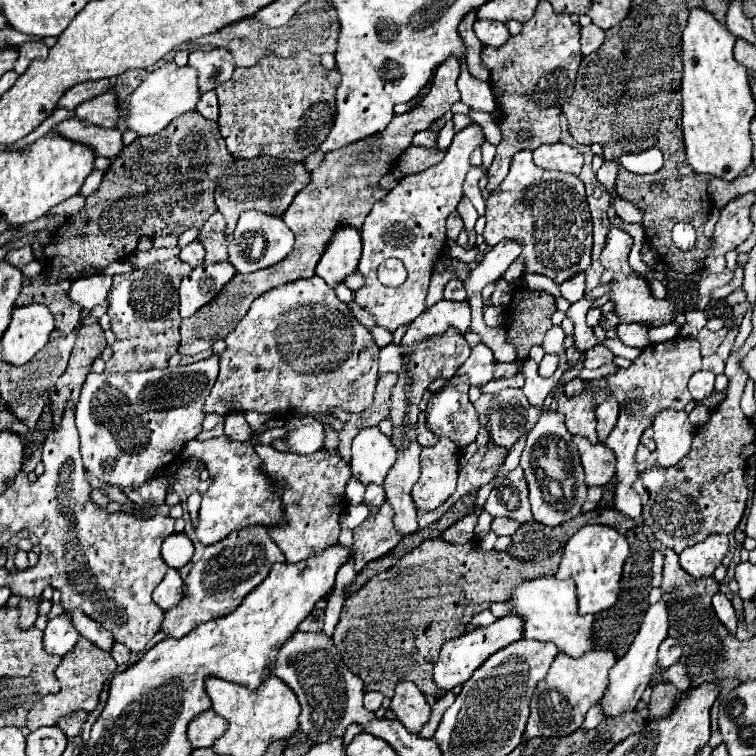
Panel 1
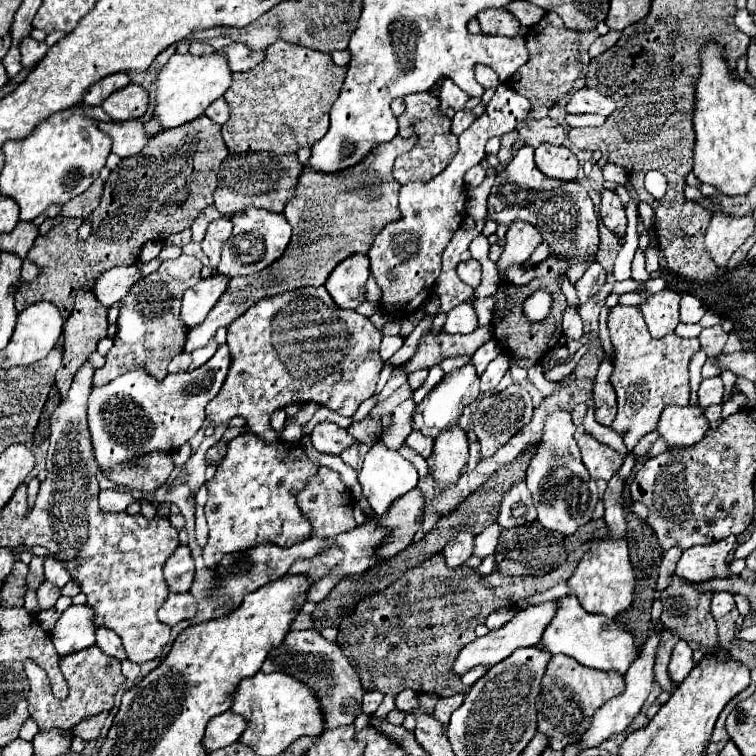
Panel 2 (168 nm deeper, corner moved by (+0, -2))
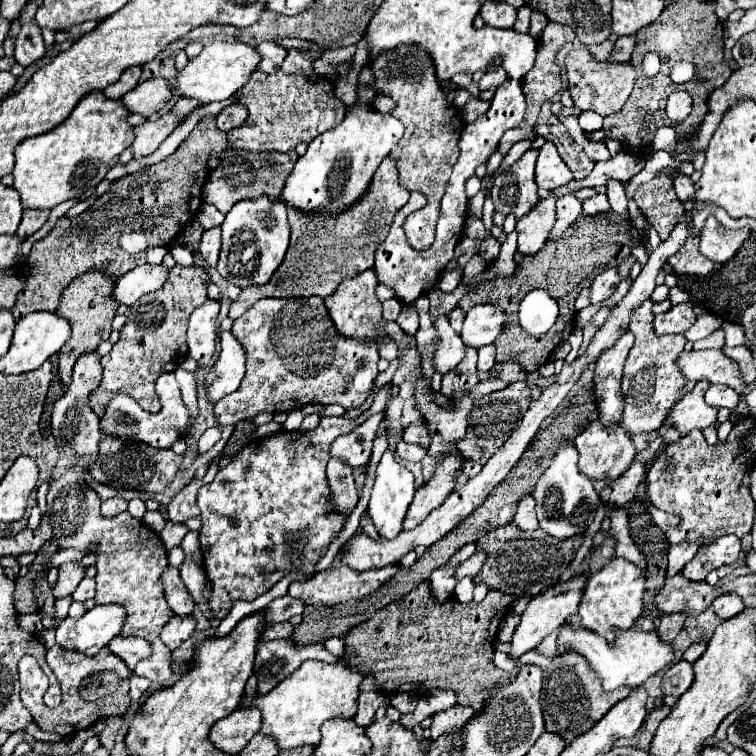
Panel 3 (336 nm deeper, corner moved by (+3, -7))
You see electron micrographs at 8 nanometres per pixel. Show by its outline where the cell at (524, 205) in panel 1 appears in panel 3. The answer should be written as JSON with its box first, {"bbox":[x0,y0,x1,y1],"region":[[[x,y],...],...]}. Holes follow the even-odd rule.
{"bbox":[492,150,540,218],"region":[[[528,150],[514,166],[496,176],[492,186],[492,200],[496,212],[522,218],[524,214],[528,214],[528,210],[536,208],[536,204],[540,202],[538,186],[534,182],[536,156],[538,150]]]}

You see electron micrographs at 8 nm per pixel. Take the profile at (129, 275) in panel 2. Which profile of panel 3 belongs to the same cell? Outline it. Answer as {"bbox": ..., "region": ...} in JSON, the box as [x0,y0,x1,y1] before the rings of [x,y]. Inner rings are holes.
{"bbox":[112,264,168,304],"region":[[[150,264],[136,266],[134,270],[126,272],[116,280],[112,296],[118,304],[134,304],[142,294],[154,292],[156,288],[160,288],[166,276],[168,276],[168,270],[164,270],[162,266],[150,266]]]}

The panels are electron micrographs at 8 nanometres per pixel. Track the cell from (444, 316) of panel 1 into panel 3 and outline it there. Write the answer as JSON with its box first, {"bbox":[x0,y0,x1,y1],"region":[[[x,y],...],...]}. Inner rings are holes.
{"bbox":[460,304,506,348],"region":[[[482,304],[468,310],[464,318],[464,326],[460,332],[460,338],[466,346],[482,348],[486,344],[492,344],[496,336],[502,332],[506,324],[506,318],[500,308]]]}

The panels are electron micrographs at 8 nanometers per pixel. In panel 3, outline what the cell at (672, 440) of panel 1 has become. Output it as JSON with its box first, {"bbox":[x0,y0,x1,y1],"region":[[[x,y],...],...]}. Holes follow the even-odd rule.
{"bbox":[666,380,718,436],"region":[[[700,380],[694,390],[688,392],[680,402],[676,402],[666,416],[666,424],[680,436],[686,436],[692,430],[704,430],[716,422],[718,410],[704,402],[704,392],[708,390],[708,386],[710,384],[706,380]]]}

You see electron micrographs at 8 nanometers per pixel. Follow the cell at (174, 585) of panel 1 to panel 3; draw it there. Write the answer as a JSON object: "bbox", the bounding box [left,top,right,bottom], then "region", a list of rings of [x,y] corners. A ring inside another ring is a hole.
{"bbox":[160,616,196,650],"region":[[[174,616],[168,624],[164,624],[160,638],[170,650],[174,650],[194,632],[194,628],[196,620],[192,616]]]}

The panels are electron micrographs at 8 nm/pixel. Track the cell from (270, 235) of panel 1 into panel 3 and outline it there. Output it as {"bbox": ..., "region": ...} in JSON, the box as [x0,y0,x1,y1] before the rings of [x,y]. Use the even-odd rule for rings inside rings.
{"bbox":[216,196,290,288],"region":[[[268,196],[258,200],[240,200],[232,206],[222,222],[222,252],[216,270],[238,288],[264,284],[284,260],[288,238],[290,224],[286,218],[286,204],[282,200],[272,202]]]}

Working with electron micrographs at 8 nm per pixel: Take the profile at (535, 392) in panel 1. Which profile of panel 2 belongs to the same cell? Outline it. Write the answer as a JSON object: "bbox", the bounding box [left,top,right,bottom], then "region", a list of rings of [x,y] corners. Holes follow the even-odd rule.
{"bbox":[525,411,599,535],"region":[[[565,411],[552,413],[551,419],[545,425],[537,453],[531,459],[525,479],[535,509],[539,513],[539,523],[561,535],[573,535],[581,525],[589,523],[593,517],[593,509],[599,501],[597,483],[589,477],[581,461],[581,451],[577,447],[573,433],[575,425],[569,413]]]}

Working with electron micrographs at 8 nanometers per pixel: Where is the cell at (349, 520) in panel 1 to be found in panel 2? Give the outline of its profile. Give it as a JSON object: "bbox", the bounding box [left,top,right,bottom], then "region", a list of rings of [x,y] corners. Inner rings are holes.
{"bbox":[359,443,419,517],"region":[[[375,443],[371,447],[371,451],[365,455],[363,469],[359,471],[359,483],[363,487],[363,495],[369,499],[369,505],[373,507],[373,513],[377,517],[385,515],[393,501],[397,501],[401,495],[417,487],[417,481],[419,481],[419,475],[417,475],[415,465],[403,459],[397,451],[391,451],[381,443]]]}

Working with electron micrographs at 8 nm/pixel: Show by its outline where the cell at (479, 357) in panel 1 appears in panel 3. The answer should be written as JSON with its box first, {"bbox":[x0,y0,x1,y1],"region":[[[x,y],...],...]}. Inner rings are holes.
{"bbox":[478,344,496,370],"region":[[[494,344],[484,346],[484,348],[478,350],[478,370],[492,370],[492,366],[496,364],[496,360],[494,360],[494,352],[496,352]]]}

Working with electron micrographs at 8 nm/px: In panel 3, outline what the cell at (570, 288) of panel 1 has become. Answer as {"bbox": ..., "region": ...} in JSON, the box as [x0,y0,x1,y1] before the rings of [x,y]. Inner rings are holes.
{"bbox":[590,268,620,304],"region":[[[608,268],[602,274],[598,274],[590,284],[590,304],[606,302],[616,292],[618,282],[620,282],[620,276],[616,268]]]}

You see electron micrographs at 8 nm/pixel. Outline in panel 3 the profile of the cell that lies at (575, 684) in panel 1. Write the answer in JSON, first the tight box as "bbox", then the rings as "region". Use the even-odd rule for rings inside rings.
{"bbox":[520,650,630,744],"region":[[[534,650],[526,652],[520,662],[530,662],[538,664],[544,672],[544,688],[540,696],[542,712],[544,712],[544,722],[546,730],[562,736],[566,744],[570,744],[576,736],[588,732],[616,702],[626,698],[630,694],[630,688],[616,688],[612,692],[602,690],[600,678],[594,674],[590,664],[580,656],[580,654],[562,654],[556,658],[546,658],[536,654]]]}

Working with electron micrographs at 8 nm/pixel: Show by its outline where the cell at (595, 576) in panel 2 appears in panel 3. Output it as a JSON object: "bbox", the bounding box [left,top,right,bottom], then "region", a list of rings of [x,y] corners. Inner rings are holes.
{"bbox":[578,558,644,642],"region":[[[612,558],[604,568],[600,568],[596,574],[590,574],[582,592],[582,600],[578,604],[578,616],[580,624],[584,628],[590,628],[592,632],[598,632],[600,636],[606,636],[608,642],[614,640],[612,630],[628,630],[634,620],[642,612],[642,594],[644,594],[644,572],[636,564],[624,560],[624,558]]]}

